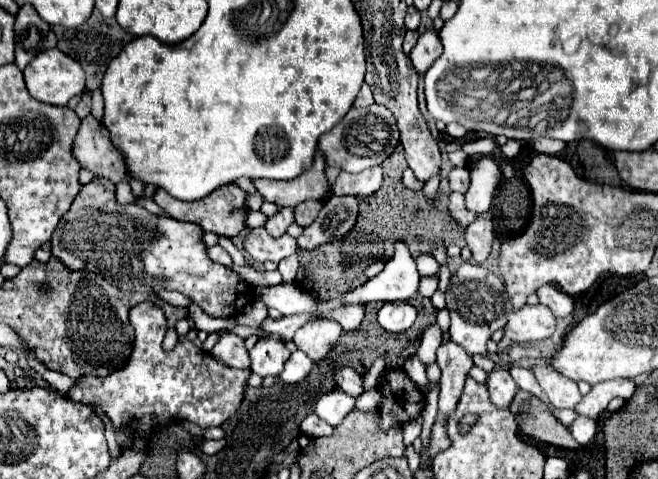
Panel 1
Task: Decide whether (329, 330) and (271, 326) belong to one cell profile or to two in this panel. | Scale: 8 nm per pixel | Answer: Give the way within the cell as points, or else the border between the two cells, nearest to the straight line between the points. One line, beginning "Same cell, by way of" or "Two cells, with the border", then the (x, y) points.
Two cells, with the border (293, 340), (294, 334), (309, 319), (311, 319), (312, 316)

